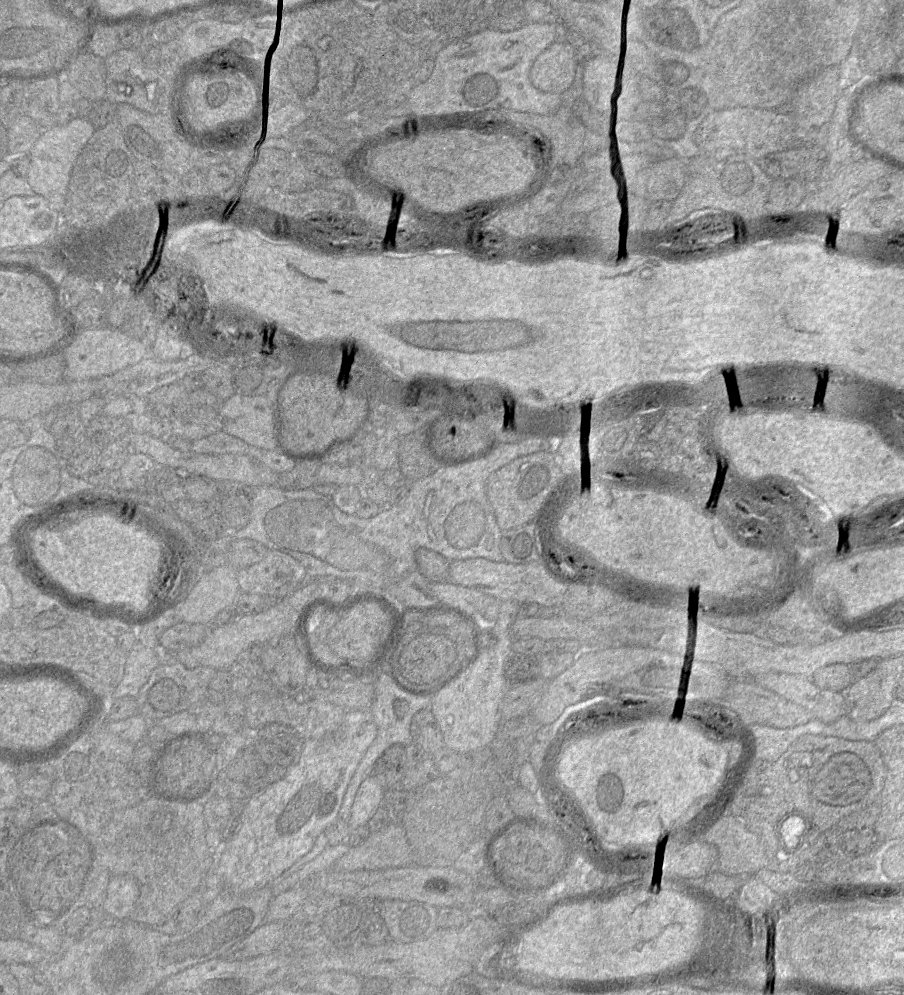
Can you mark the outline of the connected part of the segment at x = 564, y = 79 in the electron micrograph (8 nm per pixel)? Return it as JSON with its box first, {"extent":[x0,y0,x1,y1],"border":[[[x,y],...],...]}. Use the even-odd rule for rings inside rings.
{"extent":[530,39,577,95],"border":[[[568,39],[557,40],[537,56],[530,69],[530,79],[537,89],[560,95],[571,86],[577,65],[574,44]]]}

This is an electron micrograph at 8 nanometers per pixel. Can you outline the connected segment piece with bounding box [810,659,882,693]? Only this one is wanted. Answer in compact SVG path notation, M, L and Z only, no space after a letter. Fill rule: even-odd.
M864 659L851 665L831 664L815 671L810 677L821 689L845 693L854 681L872 672L882 659Z

